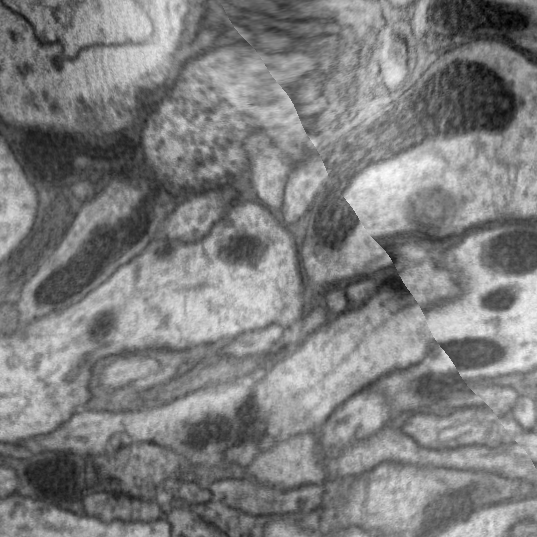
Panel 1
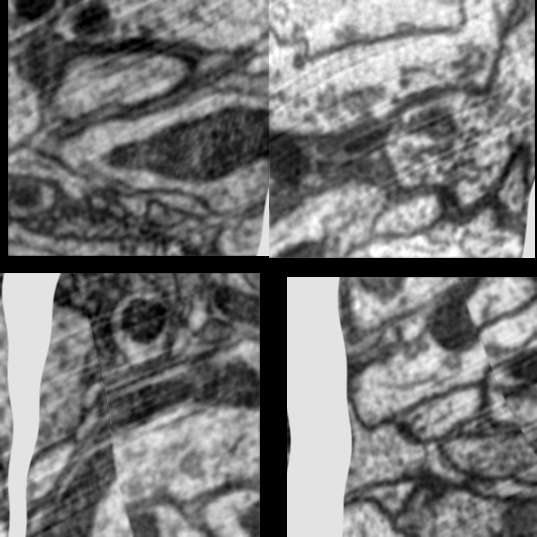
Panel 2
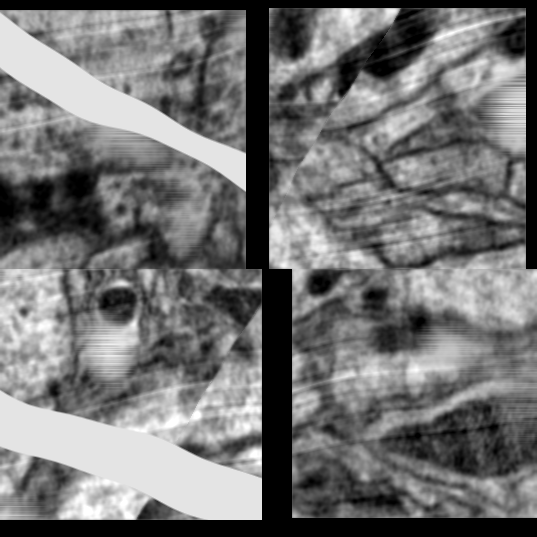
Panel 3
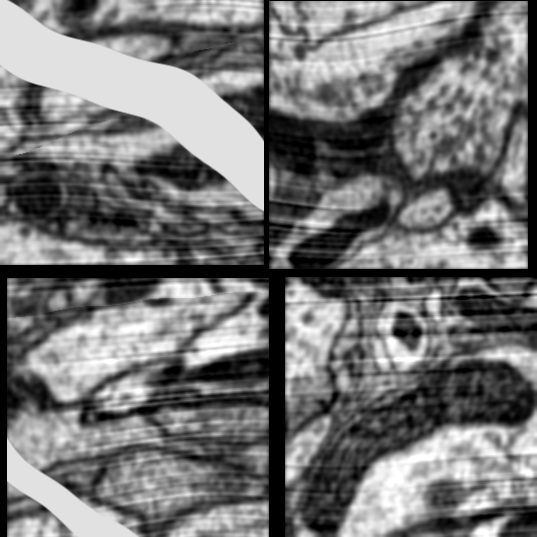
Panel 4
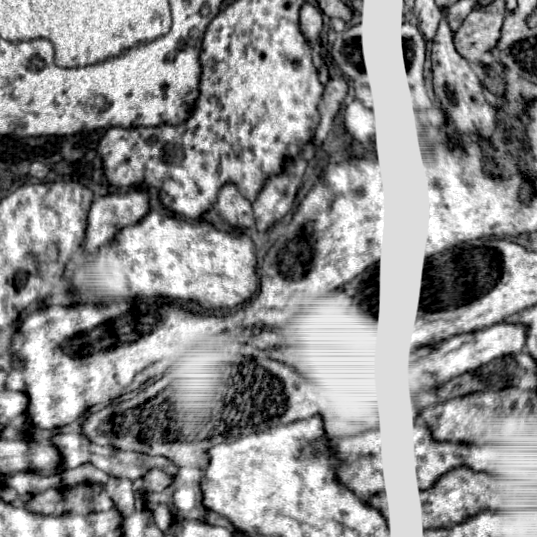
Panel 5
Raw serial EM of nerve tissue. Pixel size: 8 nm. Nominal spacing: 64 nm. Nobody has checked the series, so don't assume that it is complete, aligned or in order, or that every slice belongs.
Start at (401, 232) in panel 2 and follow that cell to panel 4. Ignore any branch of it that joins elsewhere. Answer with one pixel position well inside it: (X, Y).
(430, 211)

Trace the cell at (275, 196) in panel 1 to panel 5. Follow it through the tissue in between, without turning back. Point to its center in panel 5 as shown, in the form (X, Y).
(237, 212)

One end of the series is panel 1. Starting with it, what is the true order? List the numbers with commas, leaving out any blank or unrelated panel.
1, 4, 2, 3, 5

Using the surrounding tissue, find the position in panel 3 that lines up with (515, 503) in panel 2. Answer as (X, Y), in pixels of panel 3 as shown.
(467, 218)

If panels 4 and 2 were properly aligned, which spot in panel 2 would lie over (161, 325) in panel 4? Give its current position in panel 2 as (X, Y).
(456, 360)

